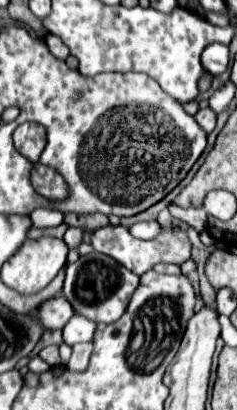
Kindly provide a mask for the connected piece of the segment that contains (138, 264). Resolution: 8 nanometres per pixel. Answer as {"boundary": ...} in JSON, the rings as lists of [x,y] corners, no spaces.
{"boundary":[[[118,225],[118,227],[102,227],[96,233],[92,233],[90,237],[90,245],[94,247],[94,251],[110,255],[112,259],[116,259],[118,263],[122,263],[124,267],[128,267],[132,273],[136,275],[144,275],[146,271],[150,271],[156,263],[184,263],[190,257],[190,241],[186,239],[186,235],[182,231],[172,231],[172,229],[164,229],[160,237],[156,237],[154,241],[142,241],[136,239],[128,233],[126,225]]]}

